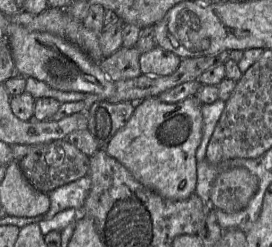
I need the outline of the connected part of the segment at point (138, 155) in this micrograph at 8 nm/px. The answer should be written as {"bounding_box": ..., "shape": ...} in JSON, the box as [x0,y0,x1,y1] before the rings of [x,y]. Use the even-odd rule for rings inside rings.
{"bounding_box":[104,97,202,200],"shape":[[[149,97],[135,104],[128,122],[104,148],[134,178],[166,200],[185,200],[195,194],[197,185],[196,151],[202,138],[202,104],[196,97],[164,103]]]}

